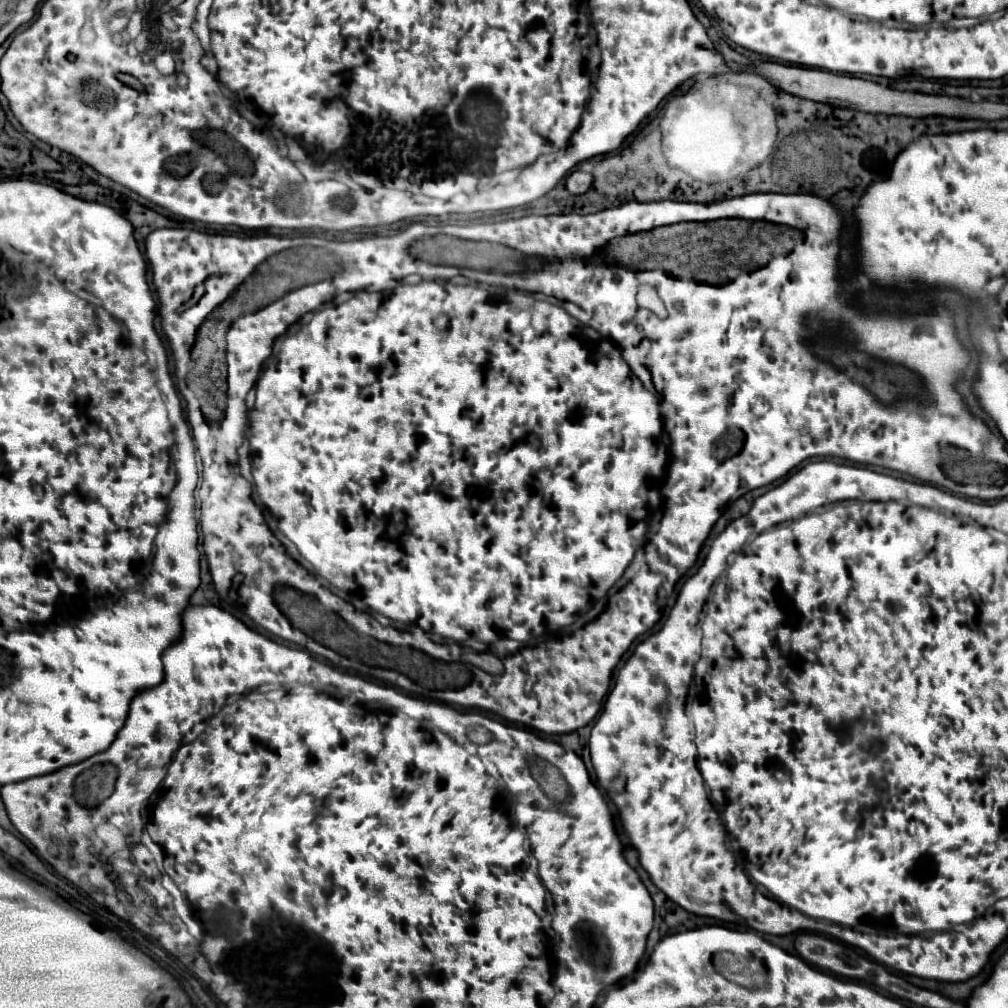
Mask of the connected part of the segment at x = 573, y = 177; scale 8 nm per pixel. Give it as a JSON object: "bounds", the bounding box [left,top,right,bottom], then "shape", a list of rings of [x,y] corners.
{"bounds":[565,172,591,194],"shape":[[[571,172],[565,178],[565,188],[569,190],[569,194],[585,194],[591,186],[591,174],[589,172]]]}

